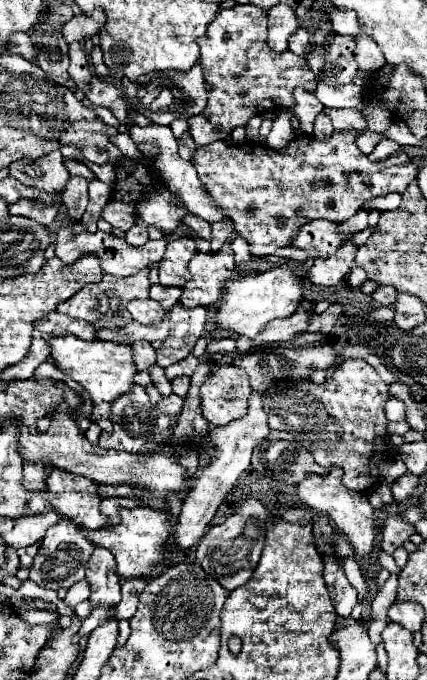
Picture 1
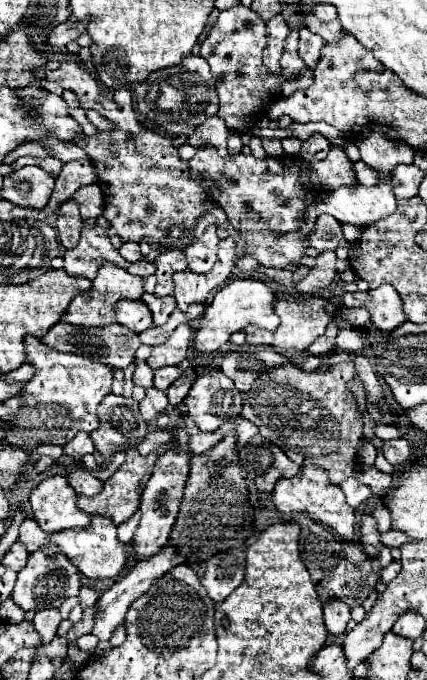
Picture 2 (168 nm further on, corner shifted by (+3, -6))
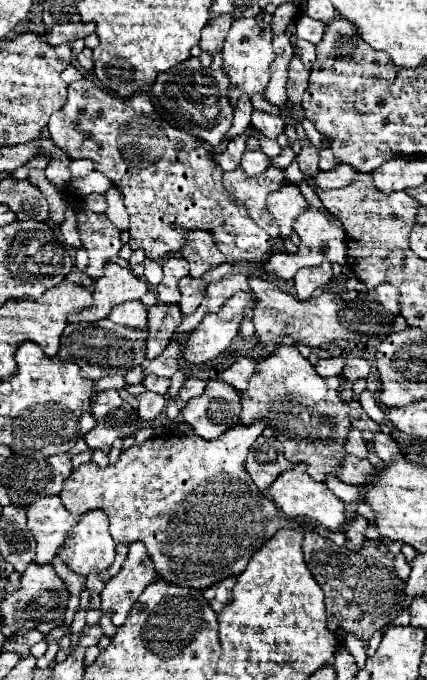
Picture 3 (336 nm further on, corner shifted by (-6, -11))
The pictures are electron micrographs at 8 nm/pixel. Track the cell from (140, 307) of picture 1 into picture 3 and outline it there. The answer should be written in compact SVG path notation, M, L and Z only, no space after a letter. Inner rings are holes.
M139 300L125 302L125 304L113 308L109 320L129 326L133 330L145 330L147 328L147 308Z

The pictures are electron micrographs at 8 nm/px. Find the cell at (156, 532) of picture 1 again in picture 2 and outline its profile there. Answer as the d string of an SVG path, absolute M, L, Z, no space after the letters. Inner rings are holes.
M94 515L90 519L88 527L82 529L68 529L68 531L60 531L54 535L44 535L44 531L40 531L38 523L34 523L32 519L26 519L20 525L20 537L18 537L26 549L32 553L36 549L42 549L46 555L56 557L58 553L66 555L70 559L70 563L86 577L90 579L114 579L124 571L126 559L128 559L128 551L130 545L122 545L116 539L116 525L112 525L112 521L108 517L100 517Z

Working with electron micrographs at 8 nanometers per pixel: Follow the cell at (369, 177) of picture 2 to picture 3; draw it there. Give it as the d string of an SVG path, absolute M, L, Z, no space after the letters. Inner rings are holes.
M339 164L335 170L319 172L313 180L321 188L343 188L343 186L351 184L357 178L357 174L359 172L355 168L349 168L347 164Z

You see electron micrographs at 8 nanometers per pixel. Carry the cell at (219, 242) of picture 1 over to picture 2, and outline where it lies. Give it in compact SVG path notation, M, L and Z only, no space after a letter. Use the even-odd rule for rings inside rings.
M210 225L200 237L196 237L186 249L186 261L188 271L192 273L208 273L212 265L216 263L216 251L218 251L218 235L216 227Z

